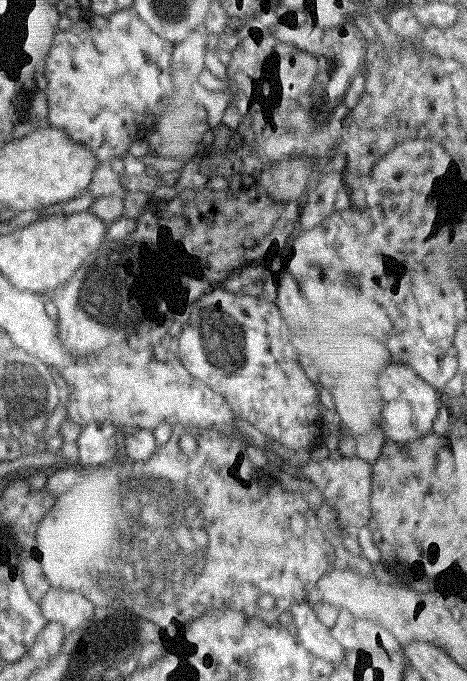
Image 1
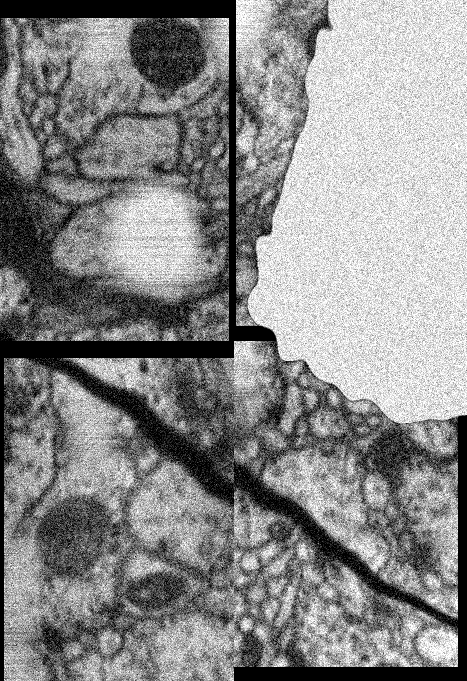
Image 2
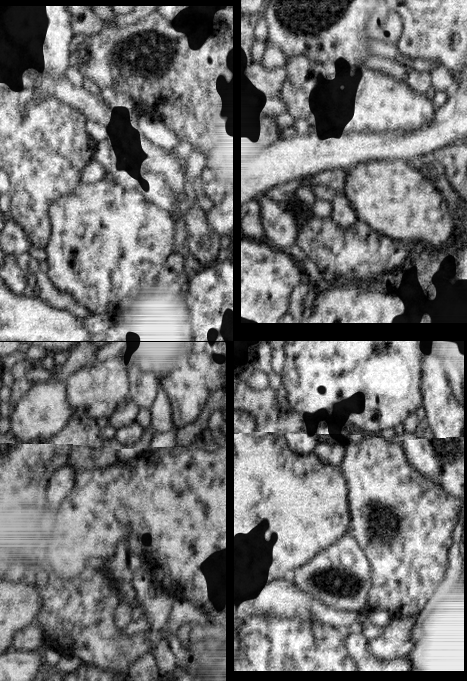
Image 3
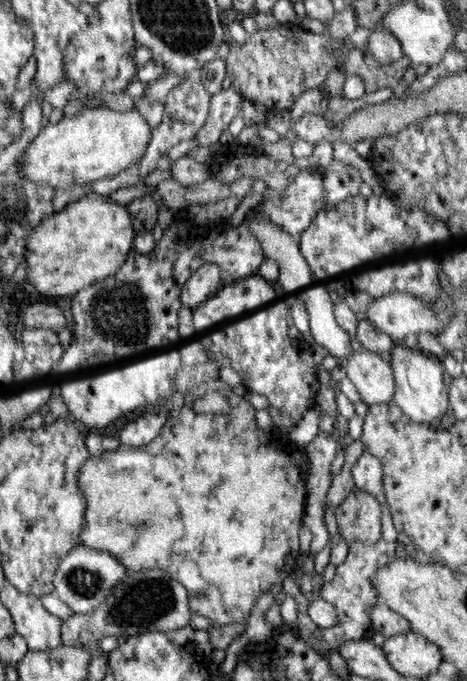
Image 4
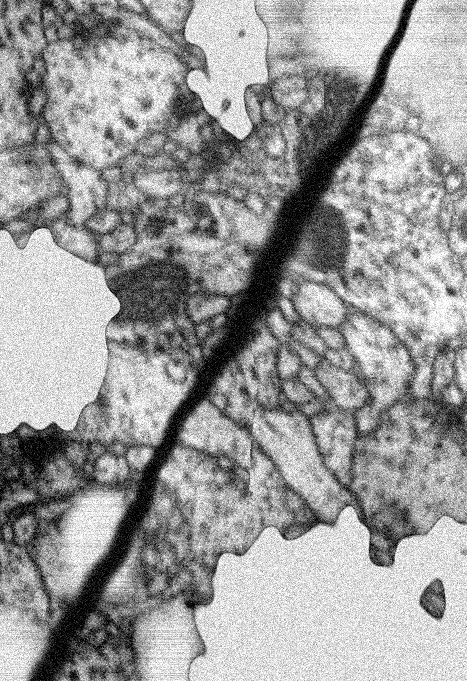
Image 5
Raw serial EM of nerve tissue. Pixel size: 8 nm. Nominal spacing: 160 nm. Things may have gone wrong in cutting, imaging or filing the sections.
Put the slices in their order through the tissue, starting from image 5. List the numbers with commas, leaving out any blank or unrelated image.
5, 1, 4, 3, 2

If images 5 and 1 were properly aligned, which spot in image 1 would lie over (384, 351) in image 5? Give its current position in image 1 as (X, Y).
(401, 391)

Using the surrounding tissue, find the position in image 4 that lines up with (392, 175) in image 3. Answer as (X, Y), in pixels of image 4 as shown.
(101, 212)

